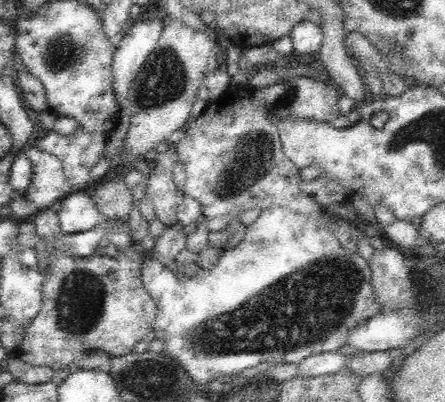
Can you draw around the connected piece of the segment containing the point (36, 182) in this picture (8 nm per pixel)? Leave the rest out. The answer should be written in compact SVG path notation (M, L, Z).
M35 145L24 152L32 165L32 178L25 198L32 201L38 210L50 209L55 201L70 193L71 186L61 160Z

